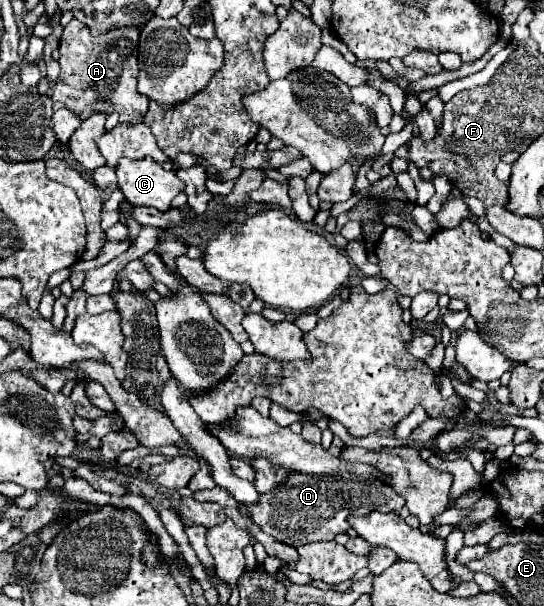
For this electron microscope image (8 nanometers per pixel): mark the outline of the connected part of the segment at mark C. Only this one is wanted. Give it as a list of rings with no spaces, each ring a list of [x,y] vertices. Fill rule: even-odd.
[[[151,157],[121,159],[115,167],[119,189],[133,205],[167,211],[175,195],[185,191],[185,183],[173,169],[163,169]]]

